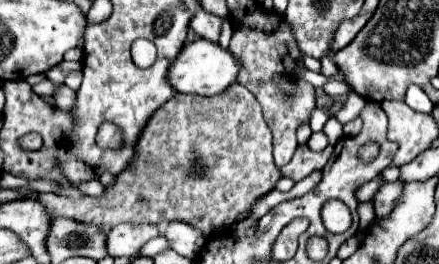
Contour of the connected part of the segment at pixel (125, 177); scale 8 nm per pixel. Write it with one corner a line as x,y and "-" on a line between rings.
235,85
235,87
229,87
227,91
223,91
223,95
215,95
211,99
207,97
199,97
199,95
181,95
177,93
175,97
171,97
163,107
159,107
151,119
147,121
147,125
143,127
137,143
135,143
135,159
133,163
127,165
127,169
119,175
115,175
115,183
105,187
105,193
103,197
83,197
83,199
73,199
73,197
67,197
67,195
55,195
55,193
39,193
39,195
25,195
21,193
23,197
39,197
39,201
43,201
47,205
47,209
55,215
55,217
69,217
69,219
77,219
77,221
83,221
83,223
91,223
91,225
99,225
103,229
109,229
109,227
115,227
115,223
125,223
125,221
135,221
135,223
157,223
157,225
165,225
169,221
181,221
181,223
187,223
191,227
197,227
199,231
203,231
205,235
215,235
219,231
225,231
229,229
233,223
239,221
239,217
249,217
251,213
251,207
255,205
255,201
259,201
263,195
267,195
269,191
275,189
277,181
281,179
281,171
275,167
273,163
273,135
261,115
261,107
257,105
257,99
243,87
243,85

